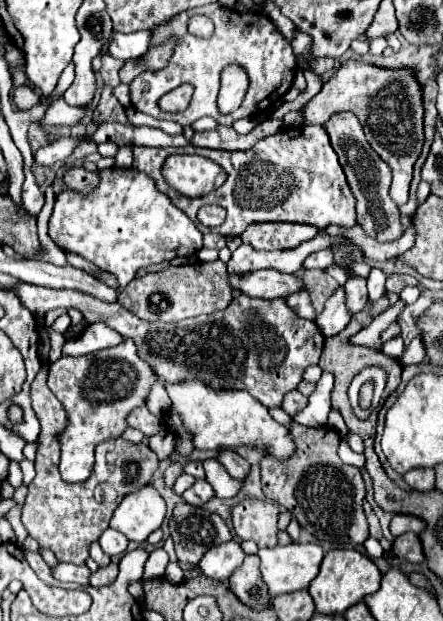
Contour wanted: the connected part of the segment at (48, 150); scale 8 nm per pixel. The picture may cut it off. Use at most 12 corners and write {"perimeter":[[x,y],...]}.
{"perimeter":[[60,138],[40,148],[34,158],[50,166],[62,162],[84,138]]}

